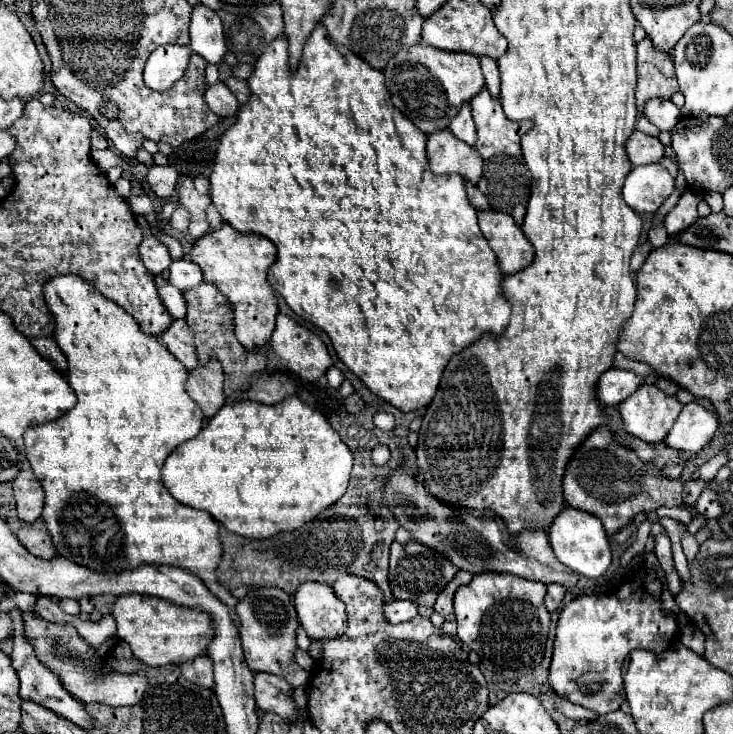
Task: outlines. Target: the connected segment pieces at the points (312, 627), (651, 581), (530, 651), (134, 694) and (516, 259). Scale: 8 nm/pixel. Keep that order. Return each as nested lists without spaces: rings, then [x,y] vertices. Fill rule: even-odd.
[[[304,582],[294,594],[298,620],[314,640],[330,640],[346,632],[346,606],[336,600],[332,588],[320,582]]]
[[[646,570],[642,580],[626,582],[614,594],[586,594],[576,598],[574,602],[566,604],[560,612],[560,620],[556,626],[556,640],[554,640],[554,656],[550,664],[548,682],[552,690],[566,698],[572,704],[590,708],[598,714],[608,714],[620,708],[624,700],[624,682],[622,682],[622,664],[630,650],[644,648],[644,650],[666,650],[678,636],[678,624],[674,616],[668,616],[660,608],[660,582],[652,570]]]
[[[478,574],[470,584],[460,586],[455,592],[453,606],[458,620],[456,636],[482,658],[486,670],[500,674],[502,678],[520,678],[532,672],[544,658],[550,628],[550,614],[544,606],[544,596],[546,584],[542,582],[532,582],[512,574]]]
[[[22,612],[22,620],[24,620],[24,636],[28,638],[28,642],[34,646],[34,652],[38,656],[38,660],[50,670],[54,672],[60,680],[62,686],[82,704],[106,704],[106,706],[134,706],[138,704],[138,700],[142,700],[144,692],[146,692],[146,676],[144,674],[120,674],[120,672],[106,672],[104,674],[104,666],[100,666],[100,672],[94,672],[96,666],[96,652],[94,648],[76,632],[74,626],[70,624],[56,624],[56,622],[48,622],[42,616],[38,616],[36,612]]]
[[[482,210],[478,212],[478,224],[484,238],[496,252],[504,274],[520,272],[534,260],[534,246],[512,216],[496,210]]]

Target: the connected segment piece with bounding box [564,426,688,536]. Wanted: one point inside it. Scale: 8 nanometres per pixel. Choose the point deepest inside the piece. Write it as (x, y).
(604, 478)

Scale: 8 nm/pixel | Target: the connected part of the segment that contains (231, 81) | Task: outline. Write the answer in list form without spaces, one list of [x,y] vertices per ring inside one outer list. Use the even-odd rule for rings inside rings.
[[[228,78],[226,80],[226,86],[234,92],[234,96],[238,98],[240,104],[246,104],[246,100],[250,98],[250,86],[238,78]]]

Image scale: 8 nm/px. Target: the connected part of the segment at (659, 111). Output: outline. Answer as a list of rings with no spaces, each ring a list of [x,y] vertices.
[[[660,98],[648,100],[642,114],[660,130],[672,130],[680,120],[680,108],[674,106],[670,100],[660,100]]]

